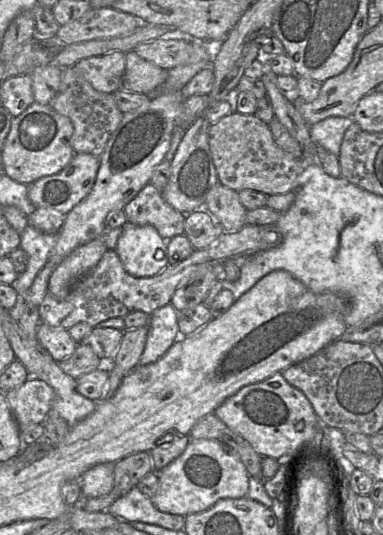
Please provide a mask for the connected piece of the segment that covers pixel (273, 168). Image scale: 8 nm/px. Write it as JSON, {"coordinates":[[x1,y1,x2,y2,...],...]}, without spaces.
{"coordinates":[[234,111,221,118,217,123,209,127,208,142,219,182,237,192,244,189,252,189,271,196,295,191,298,187,298,178,306,166,305,156,296,158,277,146,270,126,260,120,255,114,245,115]]}

